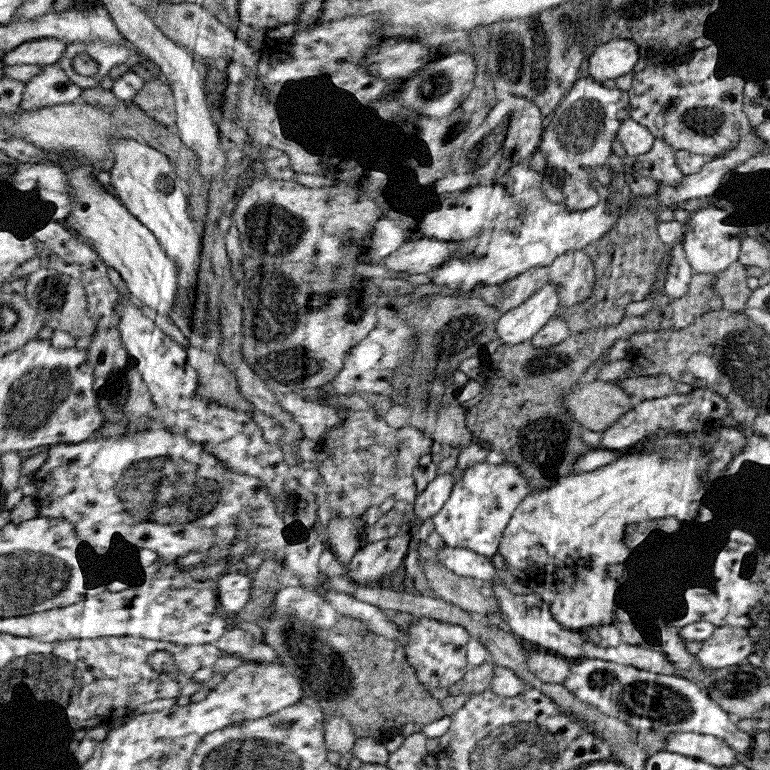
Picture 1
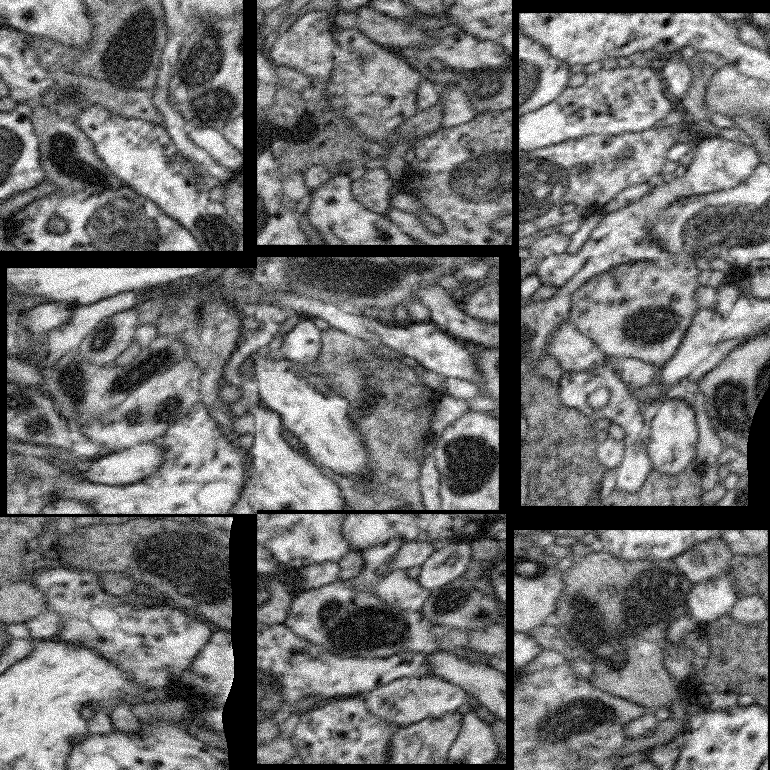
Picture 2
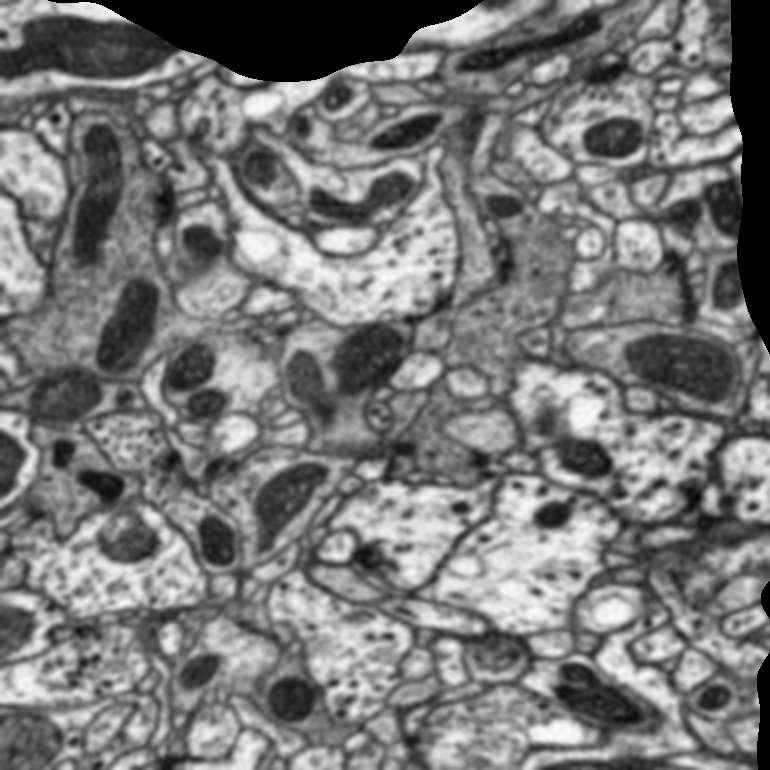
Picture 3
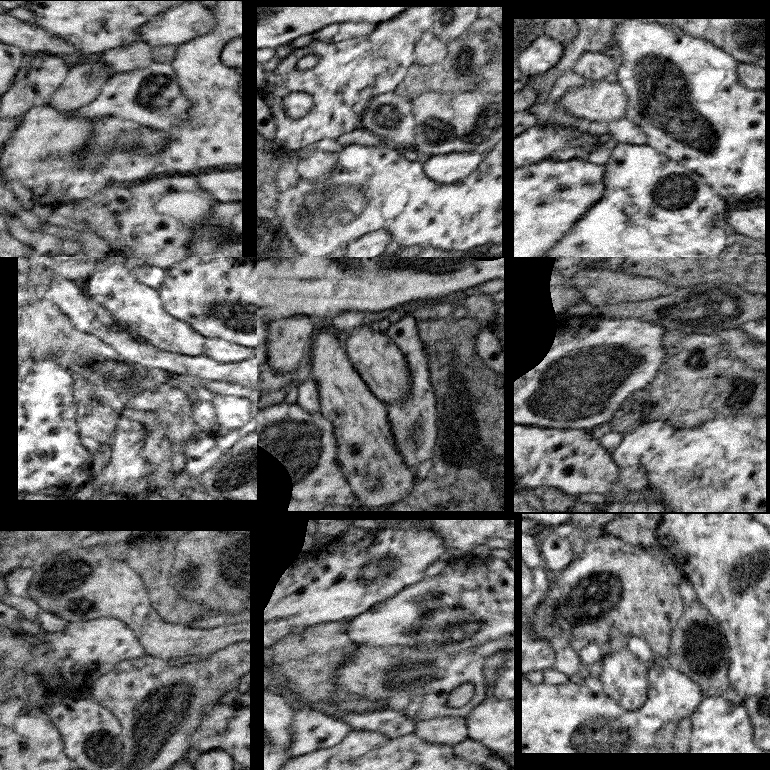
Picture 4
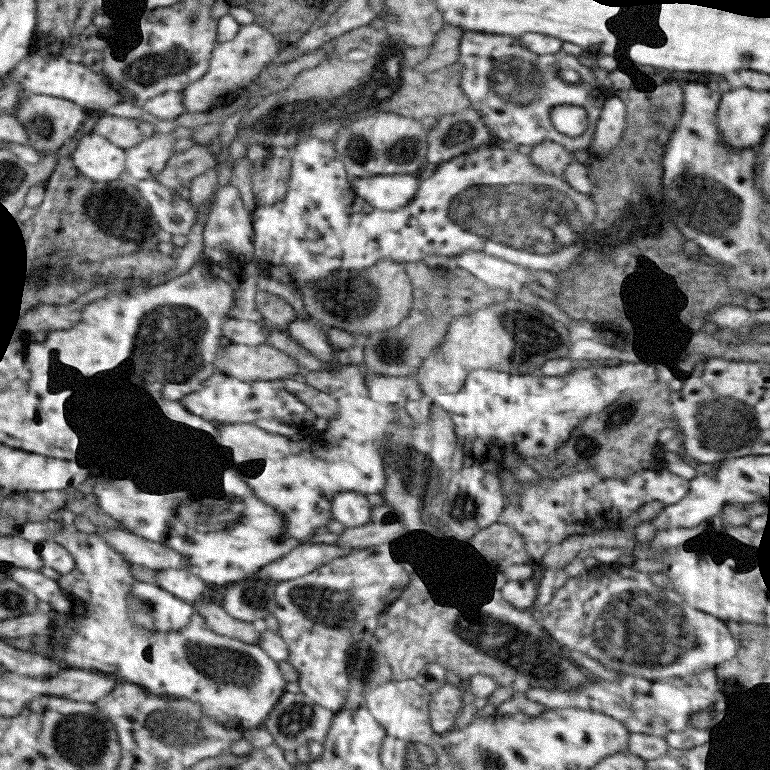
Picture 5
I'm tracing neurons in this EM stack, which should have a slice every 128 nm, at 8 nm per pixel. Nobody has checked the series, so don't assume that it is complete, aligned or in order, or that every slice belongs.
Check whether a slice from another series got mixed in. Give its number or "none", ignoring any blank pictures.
none

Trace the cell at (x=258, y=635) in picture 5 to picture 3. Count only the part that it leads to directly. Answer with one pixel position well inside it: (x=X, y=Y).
(x=495, y=661)

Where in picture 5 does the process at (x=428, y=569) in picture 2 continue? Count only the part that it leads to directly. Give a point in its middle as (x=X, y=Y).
(x=48, y=591)

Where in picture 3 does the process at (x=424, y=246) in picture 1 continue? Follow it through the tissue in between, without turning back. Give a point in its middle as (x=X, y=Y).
(x=267, y=299)

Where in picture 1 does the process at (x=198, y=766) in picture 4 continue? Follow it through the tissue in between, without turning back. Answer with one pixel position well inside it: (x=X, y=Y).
(x=427, y=504)

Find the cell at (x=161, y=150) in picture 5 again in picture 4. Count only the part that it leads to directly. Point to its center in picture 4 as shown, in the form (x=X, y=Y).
(x=231, y=412)

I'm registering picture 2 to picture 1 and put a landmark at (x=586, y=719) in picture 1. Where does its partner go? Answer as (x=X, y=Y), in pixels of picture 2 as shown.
(x=321, y=656)

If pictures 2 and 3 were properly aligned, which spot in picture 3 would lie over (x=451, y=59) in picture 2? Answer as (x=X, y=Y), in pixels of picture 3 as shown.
(x=450, y=620)

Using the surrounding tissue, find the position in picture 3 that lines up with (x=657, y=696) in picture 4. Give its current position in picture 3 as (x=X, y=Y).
(x=245, y=752)

